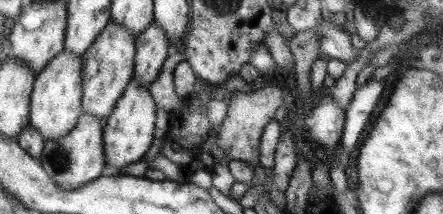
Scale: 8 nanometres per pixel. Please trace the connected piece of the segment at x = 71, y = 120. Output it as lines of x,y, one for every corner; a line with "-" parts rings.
61,51
49,60
43,70
34,77
28,125
31,125
44,141
56,141
75,127
81,115
81,59
74,54

